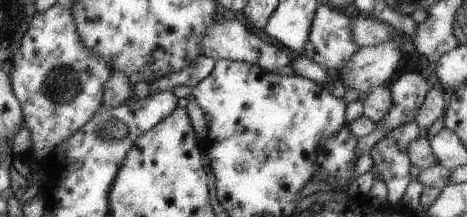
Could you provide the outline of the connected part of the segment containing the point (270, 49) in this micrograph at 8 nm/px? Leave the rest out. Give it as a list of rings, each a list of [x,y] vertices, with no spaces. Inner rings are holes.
[[[224,20],[222,23],[213,21],[208,28],[208,32],[202,36],[200,40],[200,55],[210,57],[214,62],[220,59],[228,61],[243,61],[250,65],[256,65],[265,72],[274,73],[278,68],[288,66],[290,54],[278,46],[272,46],[264,40],[260,40],[258,36],[254,36],[252,32],[248,32],[248,28],[238,20]]]

